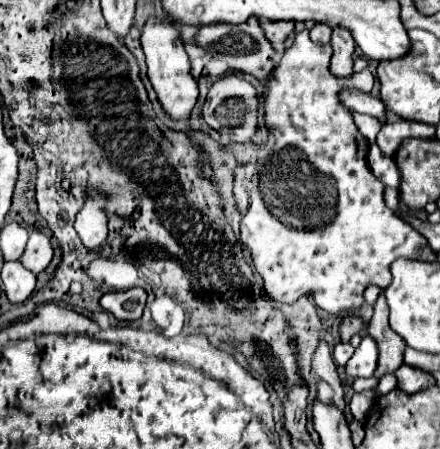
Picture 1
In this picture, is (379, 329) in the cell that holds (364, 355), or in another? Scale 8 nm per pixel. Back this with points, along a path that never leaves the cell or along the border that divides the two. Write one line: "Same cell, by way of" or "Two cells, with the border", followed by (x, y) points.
Two cells, with the border (367, 332), (376, 340), (377, 346), (379, 347), (378, 366), (376, 372), (374, 373), (374, 376)

